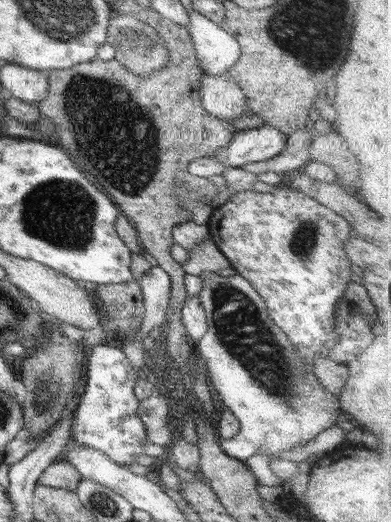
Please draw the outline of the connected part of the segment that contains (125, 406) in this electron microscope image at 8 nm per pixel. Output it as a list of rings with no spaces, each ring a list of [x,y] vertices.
[[[98,344],[86,358],[86,381],[79,392],[80,403],[76,409],[76,422],[71,429],[73,441],[103,451],[112,461],[120,465],[136,462],[135,458],[145,454],[143,442],[147,439],[146,426],[137,416],[140,401],[134,396],[136,372],[130,366],[122,349]]]

